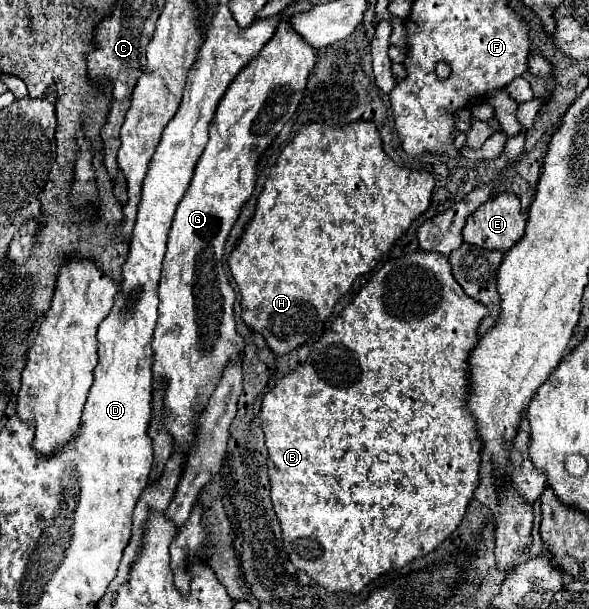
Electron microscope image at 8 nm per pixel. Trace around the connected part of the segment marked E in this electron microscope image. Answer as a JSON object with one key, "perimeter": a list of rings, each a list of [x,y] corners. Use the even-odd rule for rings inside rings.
{"perimeter":[[[503,193],[487,203],[483,203],[463,227],[463,241],[475,247],[483,249],[495,249],[495,251],[509,251],[525,233],[525,217],[521,213],[521,203],[517,195]]]}

